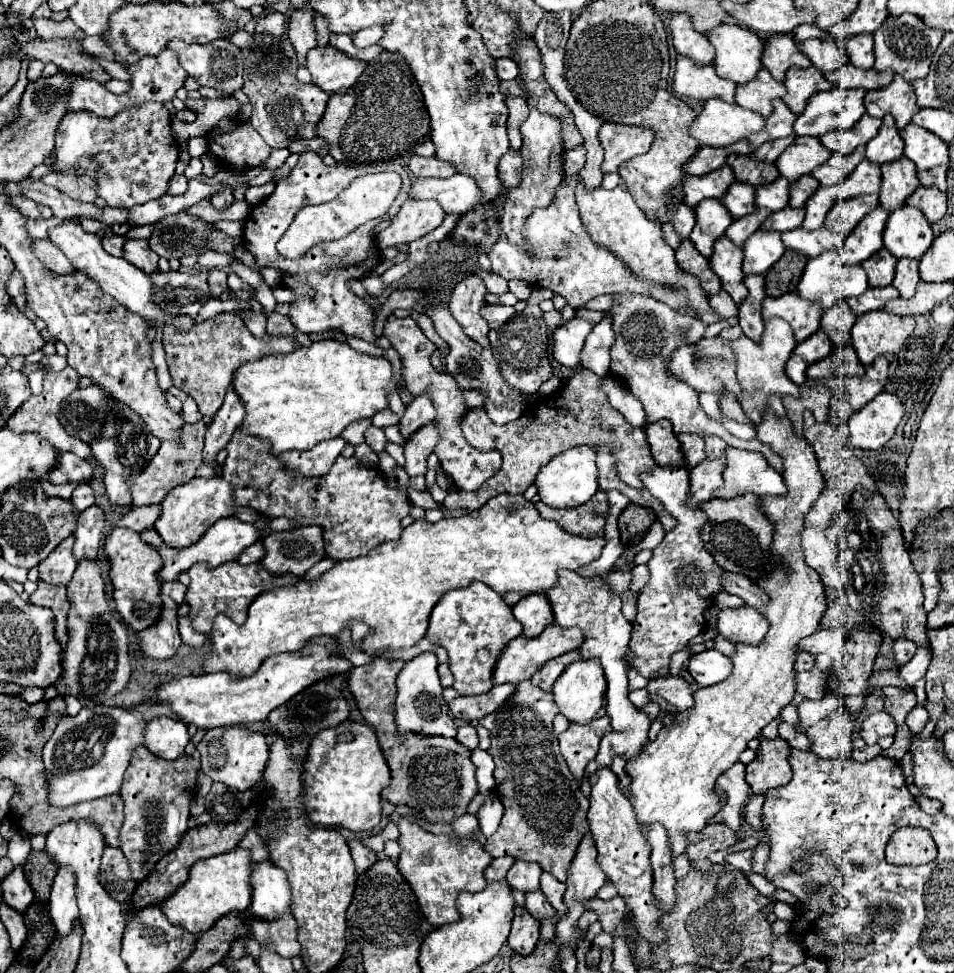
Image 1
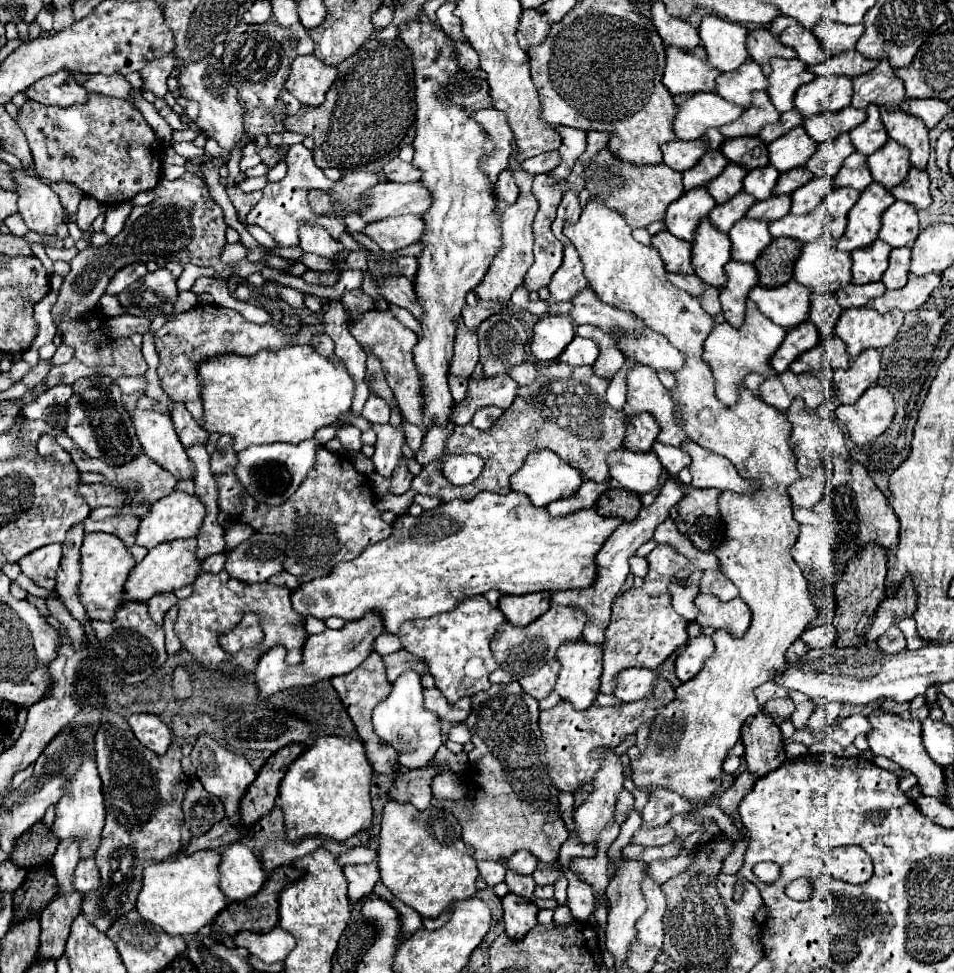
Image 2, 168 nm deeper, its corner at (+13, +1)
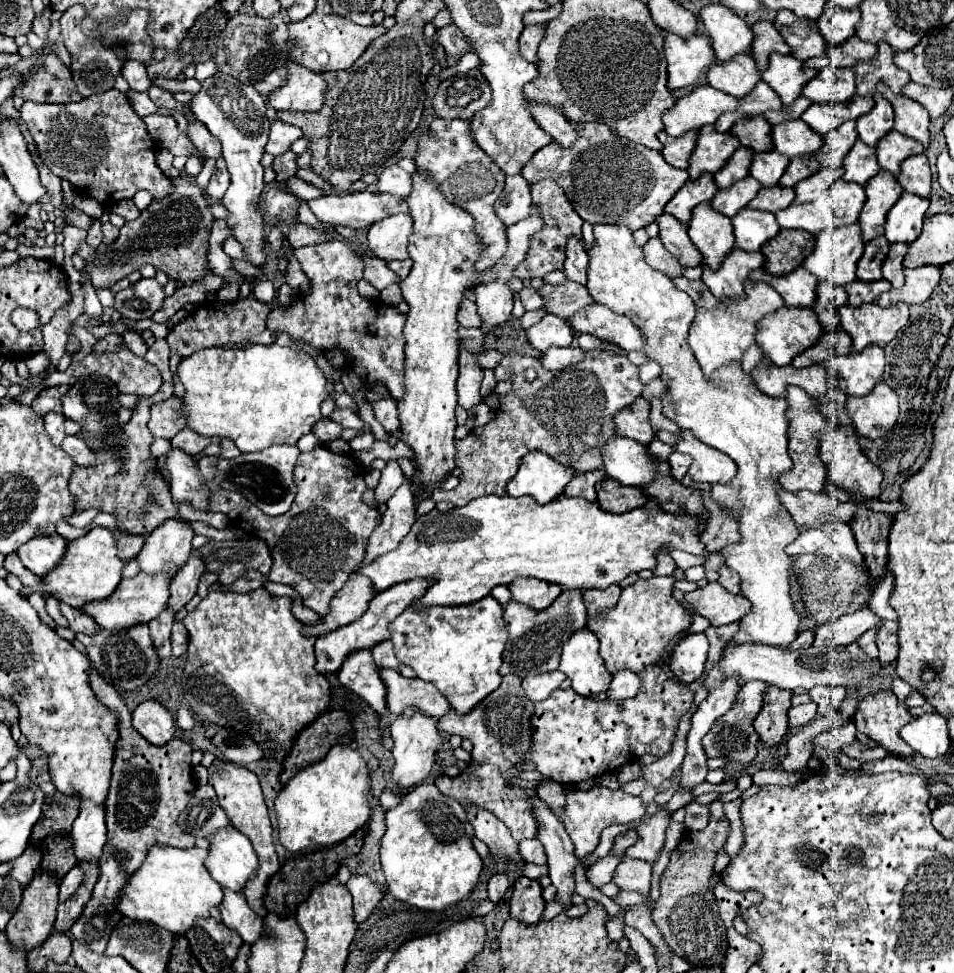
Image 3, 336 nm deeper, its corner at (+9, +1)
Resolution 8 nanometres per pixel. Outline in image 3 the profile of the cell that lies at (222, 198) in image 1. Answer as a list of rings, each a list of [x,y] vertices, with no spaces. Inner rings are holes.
[[[189,121],[189,139],[197,147],[199,155],[207,159],[221,159],[221,143],[207,131],[201,121]]]

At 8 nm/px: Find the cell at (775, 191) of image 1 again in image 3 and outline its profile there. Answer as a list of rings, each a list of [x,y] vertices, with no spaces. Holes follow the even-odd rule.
[[[777,151],[755,153],[749,175],[755,177],[763,187],[775,187],[781,175],[785,173],[787,165],[789,165],[789,159]]]

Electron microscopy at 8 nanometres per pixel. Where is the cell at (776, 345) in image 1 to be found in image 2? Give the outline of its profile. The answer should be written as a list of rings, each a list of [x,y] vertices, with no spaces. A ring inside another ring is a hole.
[[[751,299],[747,301],[745,321],[739,329],[731,327],[729,323],[721,323],[713,327],[713,331],[703,343],[703,361],[711,367],[711,373],[715,377],[715,395],[723,405],[733,405],[737,401],[739,395],[737,391],[745,375],[749,373],[763,373],[765,377],[775,375],[775,371],[769,367],[769,359],[781,345],[785,333],[787,331],[775,325],[769,317],[765,317]]]

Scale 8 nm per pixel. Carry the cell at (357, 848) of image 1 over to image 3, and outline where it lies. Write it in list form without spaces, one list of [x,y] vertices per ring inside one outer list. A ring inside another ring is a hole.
[[[351,875],[351,879],[347,881],[347,889],[353,895],[353,909],[357,923],[365,921],[369,913],[375,909],[375,905],[383,899],[383,891],[379,883],[375,883],[367,875]]]

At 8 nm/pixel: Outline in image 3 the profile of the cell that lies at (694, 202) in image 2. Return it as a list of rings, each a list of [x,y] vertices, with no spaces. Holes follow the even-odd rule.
[[[701,175],[701,179],[697,181],[689,179],[685,187],[677,191],[677,195],[665,205],[665,213],[673,215],[679,223],[687,225],[693,215],[693,209],[699,203],[711,201],[715,193],[717,193],[717,185],[713,181],[713,175]]]

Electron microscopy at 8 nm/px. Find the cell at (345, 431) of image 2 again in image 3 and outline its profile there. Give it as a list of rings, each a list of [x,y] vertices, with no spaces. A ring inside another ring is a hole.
[[[321,419],[315,427],[313,427],[315,435],[323,441],[323,443],[329,443],[333,439],[341,439],[341,433],[343,433],[343,425],[331,421],[331,419]]]

